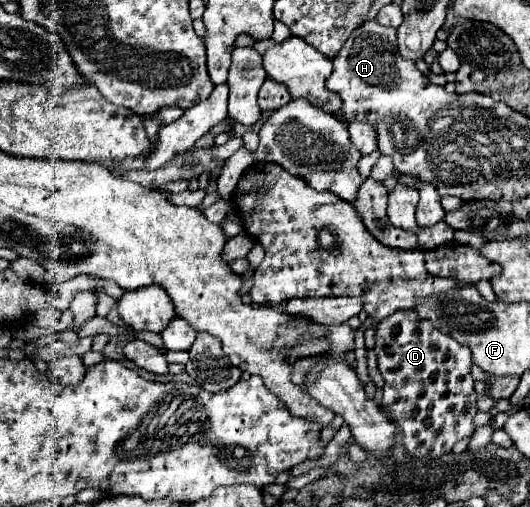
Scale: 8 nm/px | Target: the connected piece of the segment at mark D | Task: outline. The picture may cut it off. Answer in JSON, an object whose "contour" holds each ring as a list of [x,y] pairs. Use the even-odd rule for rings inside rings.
{"contour":[[[397,310],[377,324],[375,330],[375,348],[379,360],[379,372],[385,380],[381,408],[395,422],[403,436],[403,446],[407,454],[417,458],[435,458],[451,452],[451,448],[459,440],[467,440],[475,432],[473,418],[477,410],[477,392],[473,388],[475,380],[471,376],[471,356],[469,348],[457,344],[449,334],[439,332],[429,324],[429,320],[421,320],[413,310]]]}

